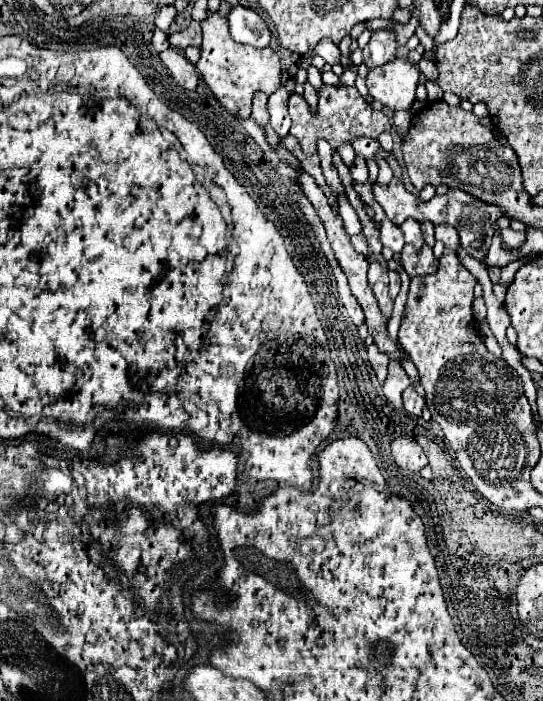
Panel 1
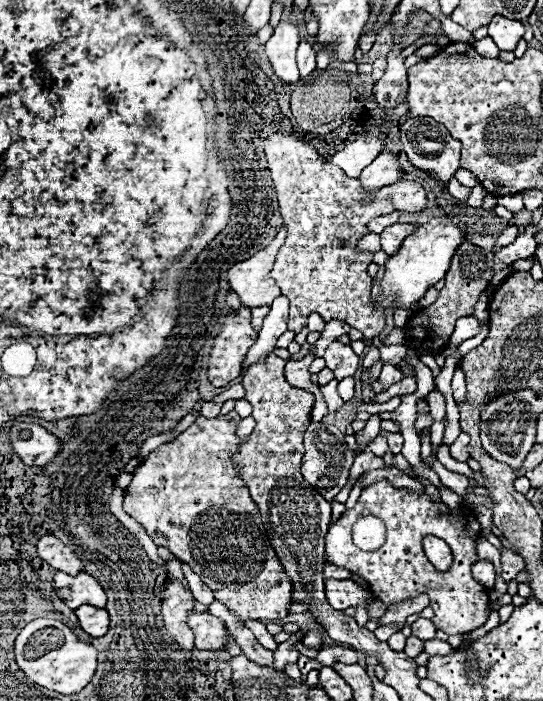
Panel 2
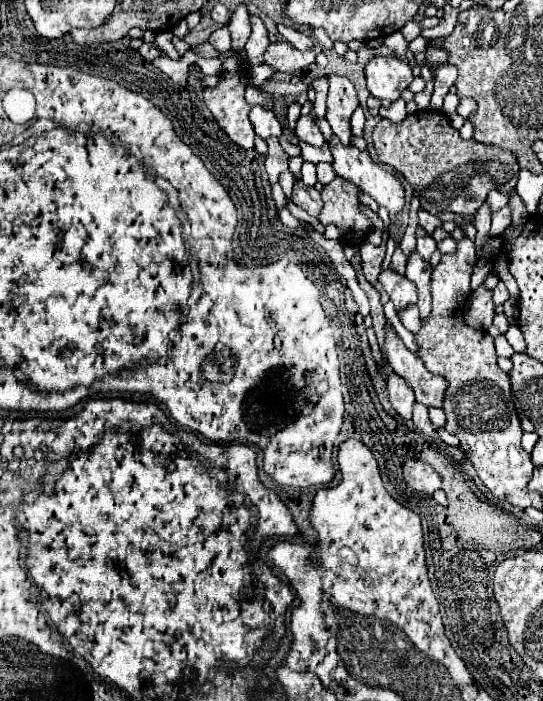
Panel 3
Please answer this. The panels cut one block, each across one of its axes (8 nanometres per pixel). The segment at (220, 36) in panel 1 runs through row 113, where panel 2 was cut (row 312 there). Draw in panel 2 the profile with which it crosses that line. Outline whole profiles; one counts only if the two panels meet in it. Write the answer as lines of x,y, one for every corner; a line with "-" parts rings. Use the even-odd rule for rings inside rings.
244,304
226,316
208,356
208,380
212,386
228,386
238,378
240,364
256,342
256,336
258,332
250,326
250,310

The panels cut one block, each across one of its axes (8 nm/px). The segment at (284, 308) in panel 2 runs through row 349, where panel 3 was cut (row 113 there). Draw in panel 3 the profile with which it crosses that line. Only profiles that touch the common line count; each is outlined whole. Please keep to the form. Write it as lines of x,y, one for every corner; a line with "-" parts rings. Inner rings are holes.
254,106
250,110
250,122
254,126
254,132
262,138
270,138
270,136
280,138
282,136
282,126
272,110
266,110
262,106

